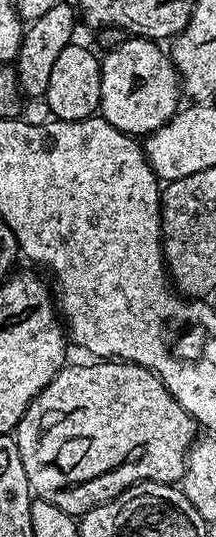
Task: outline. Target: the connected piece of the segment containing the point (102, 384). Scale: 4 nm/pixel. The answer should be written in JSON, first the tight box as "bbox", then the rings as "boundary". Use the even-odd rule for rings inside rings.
{"bbox":[16,362,196,518],"boundary":[[[70,362],[61,368],[56,374],[56,378],[52,378],[52,382],[48,382],[48,386],[44,386],[44,390],[40,390],[37,398],[24,410],[16,429],[20,458],[24,462],[24,474],[28,474],[31,493],[37,499],[52,502],[52,506],[60,506],[60,510],[72,514],[75,518],[81,518],[88,510],[116,498],[123,490],[131,488],[133,484],[139,484],[141,480],[177,485],[186,473],[186,453],[190,451],[190,445],[196,439],[196,433],[194,433],[196,425],[188,414],[188,410],[184,410],[184,406],[180,406],[180,402],[176,402],[176,398],[172,398],[172,394],[164,386],[164,382],[160,382],[160,378],[152,370],[139,364],[125,362],[90,363],[94,364]]]}

